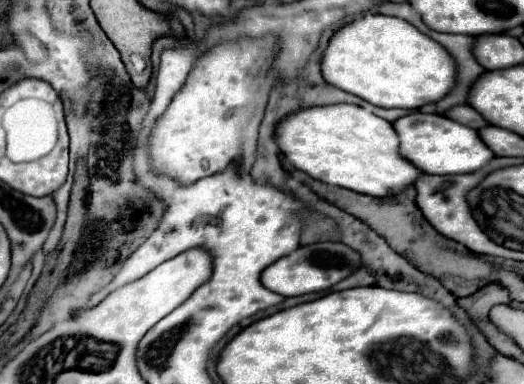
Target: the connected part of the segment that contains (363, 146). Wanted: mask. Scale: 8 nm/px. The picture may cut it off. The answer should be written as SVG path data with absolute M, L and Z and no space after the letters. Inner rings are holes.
M359 105L311 107L293 113L279 123L277 145L297 169L313 179L371 197L393 197L421 177L421 169L399 153L393 125Z

